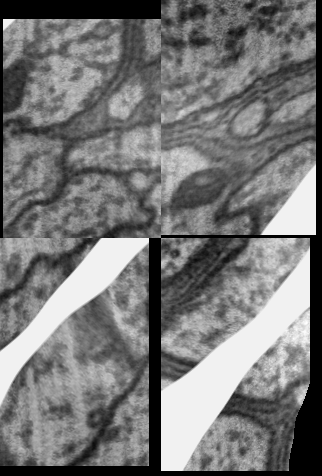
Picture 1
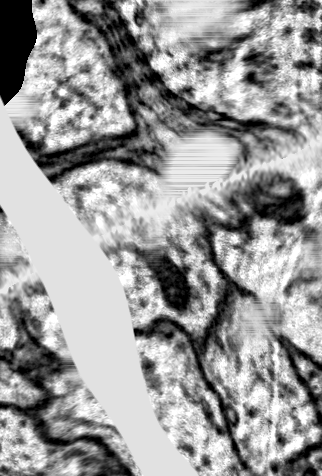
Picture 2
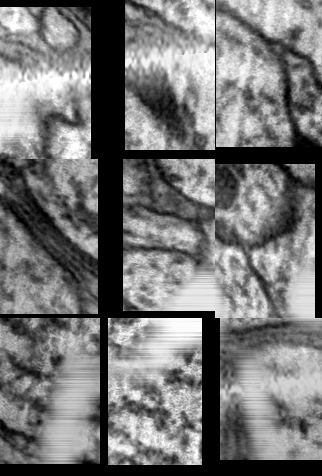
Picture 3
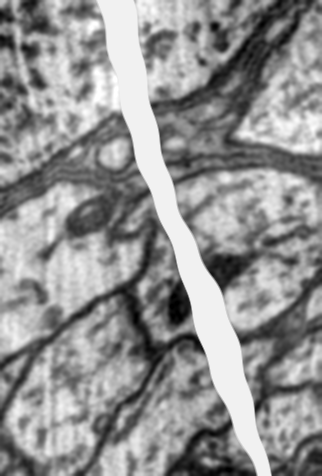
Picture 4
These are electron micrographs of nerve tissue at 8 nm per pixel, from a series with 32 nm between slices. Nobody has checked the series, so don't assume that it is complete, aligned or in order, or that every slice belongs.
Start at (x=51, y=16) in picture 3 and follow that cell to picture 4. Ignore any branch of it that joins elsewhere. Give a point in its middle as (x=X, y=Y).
(x=115, y=155)

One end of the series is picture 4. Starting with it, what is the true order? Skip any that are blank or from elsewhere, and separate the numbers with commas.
4, 2, 1, 3

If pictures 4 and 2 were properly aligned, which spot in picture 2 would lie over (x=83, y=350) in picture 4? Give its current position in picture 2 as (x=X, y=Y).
(x=251, y=344)

